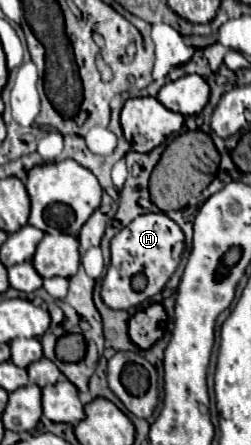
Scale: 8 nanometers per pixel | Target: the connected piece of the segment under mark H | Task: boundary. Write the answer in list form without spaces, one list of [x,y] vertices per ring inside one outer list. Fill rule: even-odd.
[[[145,213],[133,219],[111,239],[111,263],[107,267],[101,287],[103,301],[111,309],[131,309],[163,291],[165,283],[177,269],[177,261],[171,257],[171,247],[183,239],[185,235],[181,227],[165,213]],[[137,273],[143,273],[147,277],[147,285],[143,287],[143,291],[135,291],[131,287],[131,281]]]

